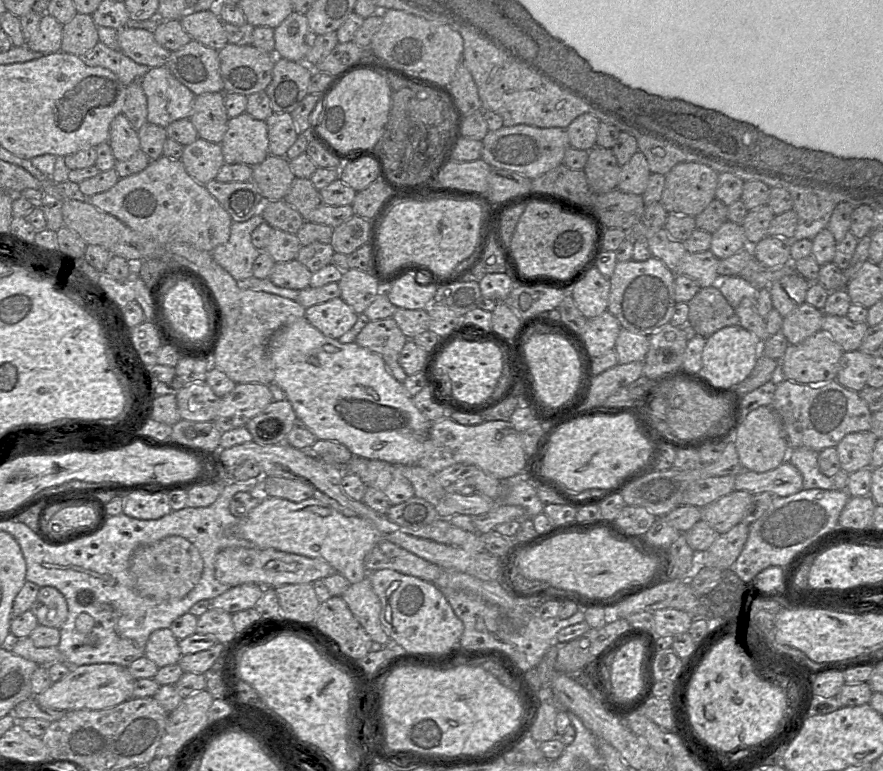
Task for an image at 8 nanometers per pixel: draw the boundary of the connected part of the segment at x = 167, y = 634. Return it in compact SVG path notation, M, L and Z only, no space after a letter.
M170 628L157 629L148 637L144 656L159 668L178 663L181 657L178 641Z

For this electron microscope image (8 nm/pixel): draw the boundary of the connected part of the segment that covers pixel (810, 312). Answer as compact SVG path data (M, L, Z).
M806 302L784 317L781 332L789 345L799 344L822 330L824 312Z

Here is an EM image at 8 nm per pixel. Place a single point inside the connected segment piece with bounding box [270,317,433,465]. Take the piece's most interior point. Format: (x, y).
(342, 392)

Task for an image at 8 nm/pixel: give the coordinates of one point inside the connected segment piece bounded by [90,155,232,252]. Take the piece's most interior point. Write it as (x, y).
(164, 202)

